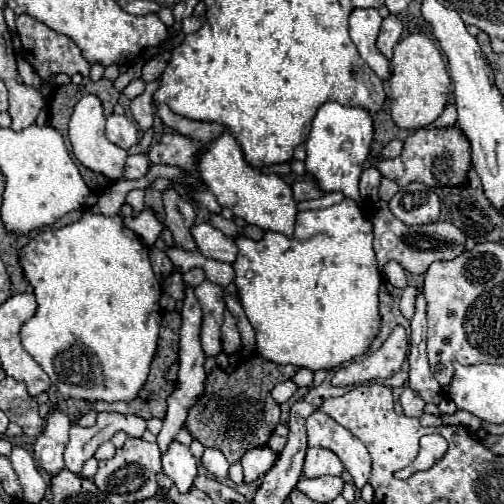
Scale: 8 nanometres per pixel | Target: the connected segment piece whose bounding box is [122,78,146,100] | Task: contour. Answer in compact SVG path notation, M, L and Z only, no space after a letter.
M142 78L140 80L134 80L134 82L130 82L126 88L124 88L124 96L128 98L128 100L132 100L132 98L136 98L136 96L140 96L142 92L144 92L144 82L142 82Z

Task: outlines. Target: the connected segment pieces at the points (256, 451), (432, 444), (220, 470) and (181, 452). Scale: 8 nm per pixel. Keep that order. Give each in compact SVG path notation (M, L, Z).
M258 446L248 450L240 460L244 468L244 482L256 482L258 476L266 474L270 466L277 460L278 453L272 452L268 446Z
M438 434L422 436L420 438L420 452L418 452L416 460L410 466L406 466L404 470L396 472L394 476L396 478L410 478L412 474L416 474L416 472L420 472L424 468L428 470L446 452L446 448L448 448L448 444L446 444L446 440L442 436L438 436Z
M206 448L204 456L202 456L202 466L212 472L216 478L224 478L228 474L228 460L224 458L224 454L216 448Z
M176 440L162 454L162 472L176 484L180 492L190 490L192 480L196 476L196 468L198 468L198 460L192 456L190 448Z

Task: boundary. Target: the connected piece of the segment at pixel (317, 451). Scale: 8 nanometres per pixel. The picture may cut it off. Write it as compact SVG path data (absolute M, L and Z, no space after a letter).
M308 448L306 462L304 462L304 476L306 478L320 478L320 476L340 476L344 470L340 458L326 450L326 448Z

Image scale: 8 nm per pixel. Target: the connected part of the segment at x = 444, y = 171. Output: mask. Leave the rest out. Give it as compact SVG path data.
M456 126L448 128L420 128L412 132L406 142L400 156L390 160L370 160L376 164L380 174L392 182L396 182L400 188L408 186L410 182L422 182L430 188L434 186L458 186L462 178L466 178L466 170L472 168L472 154L470 154L470 142Z

